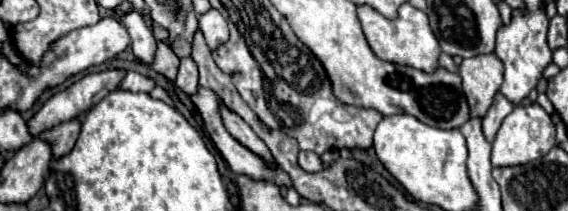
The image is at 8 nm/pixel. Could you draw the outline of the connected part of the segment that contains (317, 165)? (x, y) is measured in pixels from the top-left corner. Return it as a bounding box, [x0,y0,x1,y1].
[298,151,322,173]

